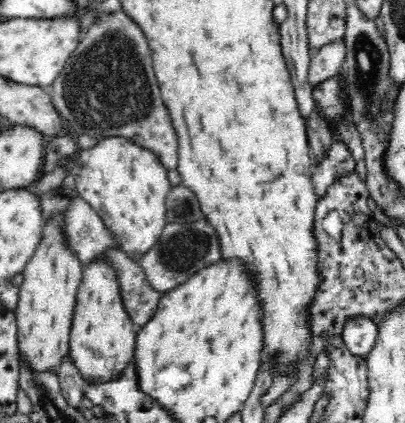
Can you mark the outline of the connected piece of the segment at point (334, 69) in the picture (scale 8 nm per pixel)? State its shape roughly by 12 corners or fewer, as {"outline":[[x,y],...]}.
{"outline":[[345,39],[311,55],[307,83],[317,89],[345,66]]}

